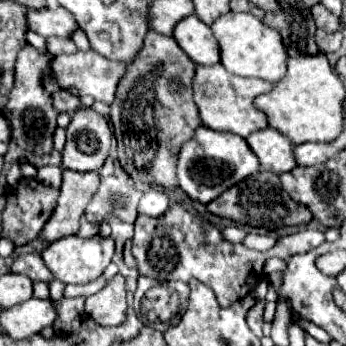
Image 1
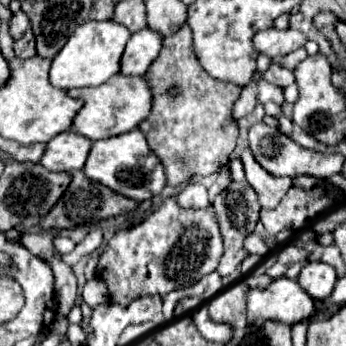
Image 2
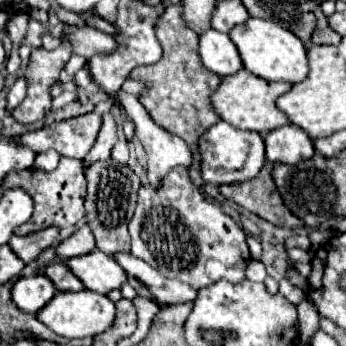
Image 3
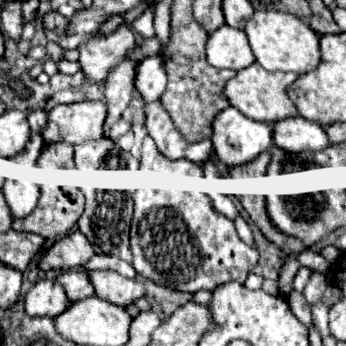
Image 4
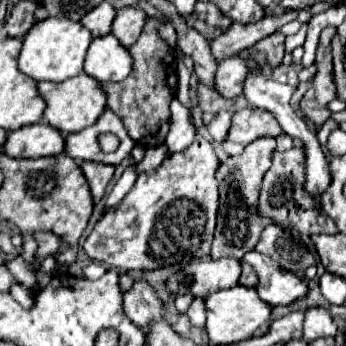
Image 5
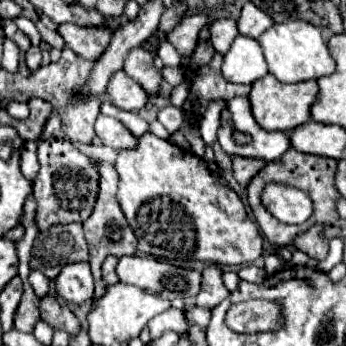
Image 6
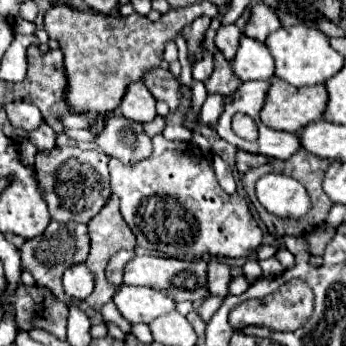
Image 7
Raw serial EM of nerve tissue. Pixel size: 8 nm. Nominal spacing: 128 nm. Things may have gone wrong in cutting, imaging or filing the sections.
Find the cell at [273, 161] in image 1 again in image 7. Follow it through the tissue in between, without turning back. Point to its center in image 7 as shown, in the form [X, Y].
[343, 143]

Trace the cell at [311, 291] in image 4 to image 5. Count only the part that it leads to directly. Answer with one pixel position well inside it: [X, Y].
[49, 194]

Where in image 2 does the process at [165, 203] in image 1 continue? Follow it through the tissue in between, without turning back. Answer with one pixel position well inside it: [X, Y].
[193, 195]

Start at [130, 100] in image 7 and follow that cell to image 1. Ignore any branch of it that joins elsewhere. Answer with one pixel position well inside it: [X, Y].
[50, 22]

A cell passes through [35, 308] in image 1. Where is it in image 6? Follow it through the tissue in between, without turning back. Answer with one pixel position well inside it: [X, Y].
[120, 315]

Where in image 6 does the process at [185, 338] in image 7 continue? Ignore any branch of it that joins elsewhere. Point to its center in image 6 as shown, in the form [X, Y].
[173, 320]

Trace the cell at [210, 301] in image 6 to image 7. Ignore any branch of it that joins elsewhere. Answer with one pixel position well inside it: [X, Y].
[218, 275]

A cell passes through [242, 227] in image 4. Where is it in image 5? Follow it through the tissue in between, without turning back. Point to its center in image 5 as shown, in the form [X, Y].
[125, 182]

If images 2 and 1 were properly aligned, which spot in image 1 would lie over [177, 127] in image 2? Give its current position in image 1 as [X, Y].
[173, 119]

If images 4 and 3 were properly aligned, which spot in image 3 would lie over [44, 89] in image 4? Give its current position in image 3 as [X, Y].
[43, 100]

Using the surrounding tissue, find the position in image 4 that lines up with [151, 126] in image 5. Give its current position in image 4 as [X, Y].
[195, 115]

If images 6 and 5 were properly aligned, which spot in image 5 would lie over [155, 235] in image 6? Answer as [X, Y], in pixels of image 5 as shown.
[190, 235]

